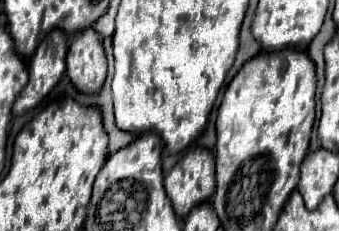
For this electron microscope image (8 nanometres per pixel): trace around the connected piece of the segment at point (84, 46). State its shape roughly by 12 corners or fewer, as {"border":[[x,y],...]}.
{"border":[[92,26],[72,38],[66,74],[90,94],[106,78],[102,36]]}

